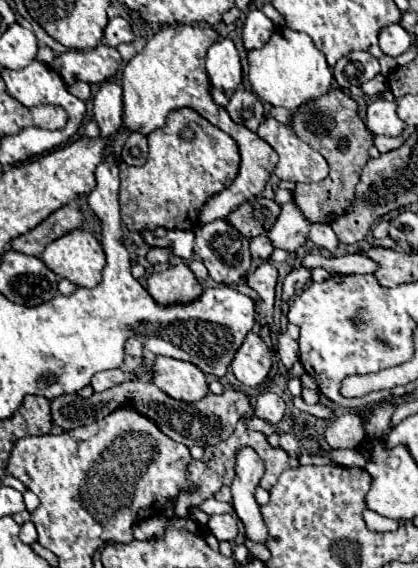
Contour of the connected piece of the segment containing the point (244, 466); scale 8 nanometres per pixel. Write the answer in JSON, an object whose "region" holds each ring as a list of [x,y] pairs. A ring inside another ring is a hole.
{"region":[[[243,448],[237,454],[237,476],[231,484],[233,508],[245,526],[245,536],[257,544],[267,542],[267,524],[263,524],[263,516],[255,500],[255,488],[263,472],[265,466],[251,448]]]}

